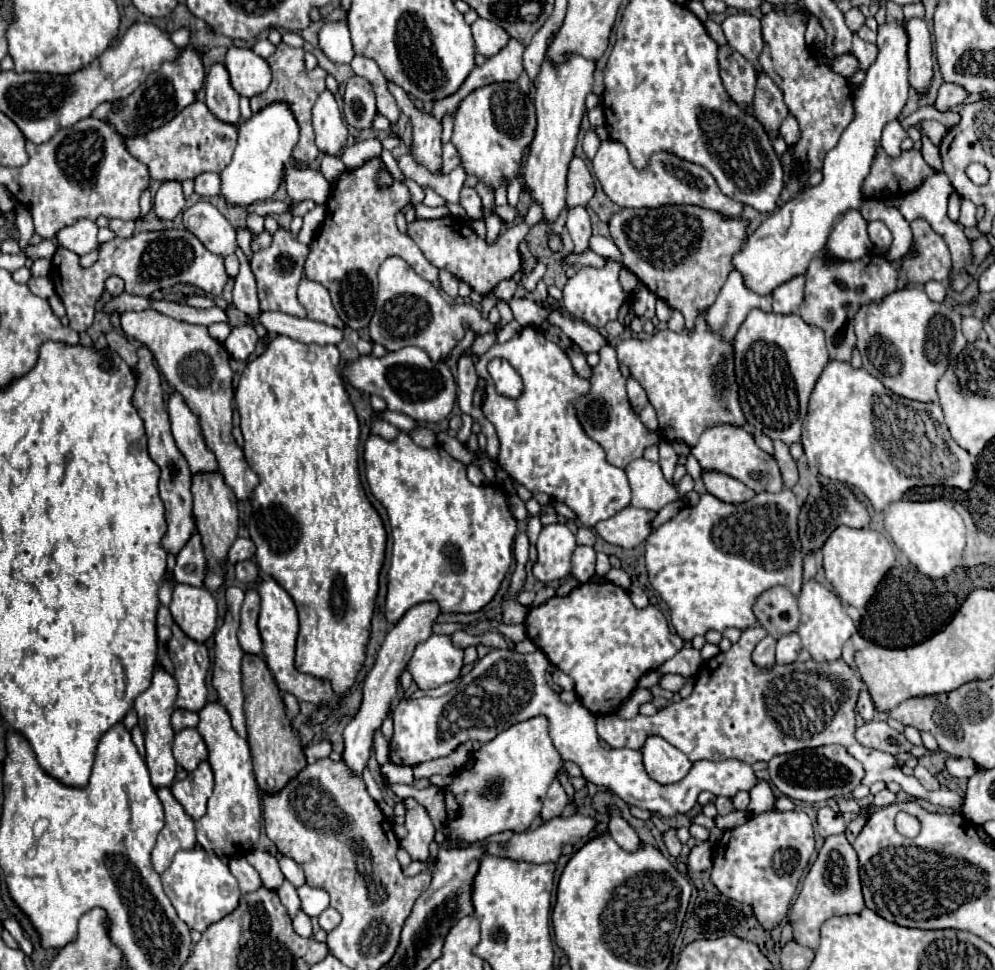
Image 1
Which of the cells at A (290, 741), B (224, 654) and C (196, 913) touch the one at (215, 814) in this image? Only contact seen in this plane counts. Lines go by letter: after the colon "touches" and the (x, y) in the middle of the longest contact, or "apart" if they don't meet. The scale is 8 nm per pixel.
A: touches (252, 767)
B: touches (230, 721)
C: touches (213, 853)

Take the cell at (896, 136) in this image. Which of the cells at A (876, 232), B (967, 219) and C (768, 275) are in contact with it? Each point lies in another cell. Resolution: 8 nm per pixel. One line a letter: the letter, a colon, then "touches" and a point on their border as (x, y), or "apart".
A: apart
B: apart
C: touches (883, 129)

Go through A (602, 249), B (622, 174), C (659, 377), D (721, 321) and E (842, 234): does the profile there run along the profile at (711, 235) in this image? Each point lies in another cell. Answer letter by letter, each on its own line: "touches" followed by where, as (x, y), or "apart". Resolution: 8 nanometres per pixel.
A: touches (617, 248)
B: touches (684, 204)
C: touches (694, 320)
D: touches (720, 290)
E: apart

